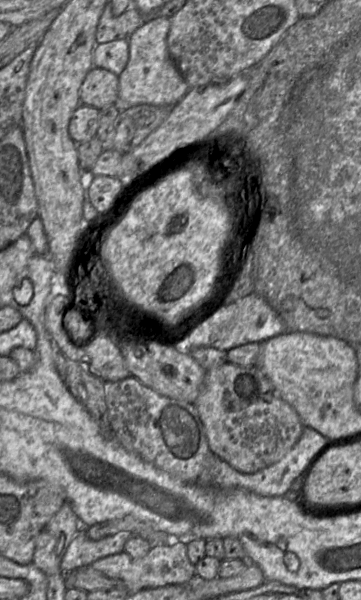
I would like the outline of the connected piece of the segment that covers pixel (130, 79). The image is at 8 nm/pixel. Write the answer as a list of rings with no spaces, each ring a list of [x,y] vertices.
[[[160,17],[145,23],[129,37],[129,61],[119,75],[119,105],[122,109],[139,104],[176,105],[190,87],[170,55],[167,38],[171,19]]]

